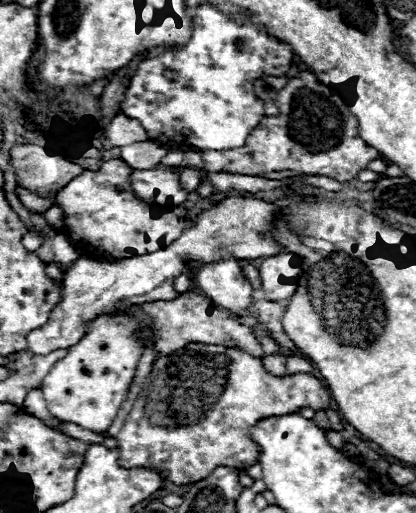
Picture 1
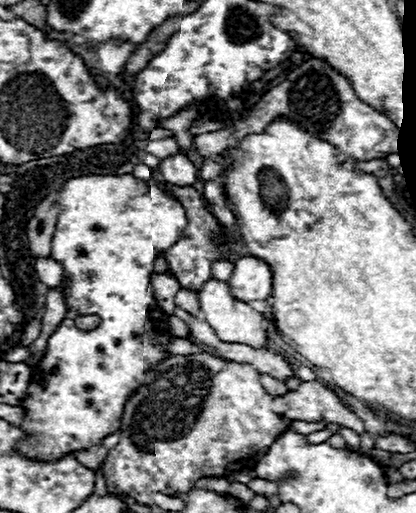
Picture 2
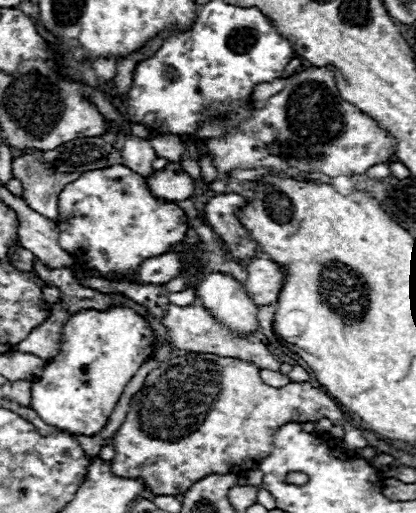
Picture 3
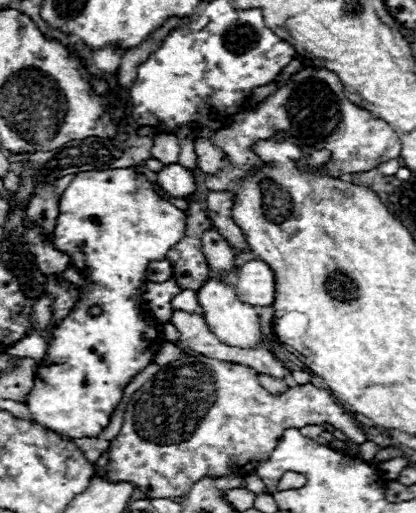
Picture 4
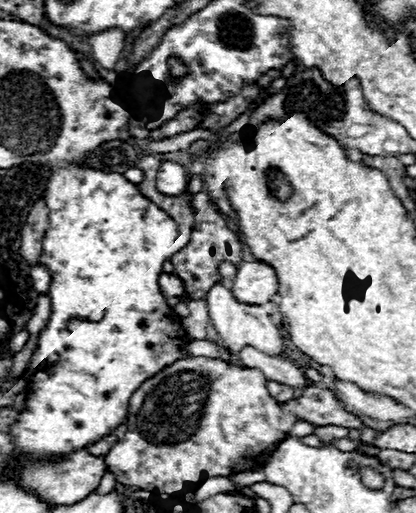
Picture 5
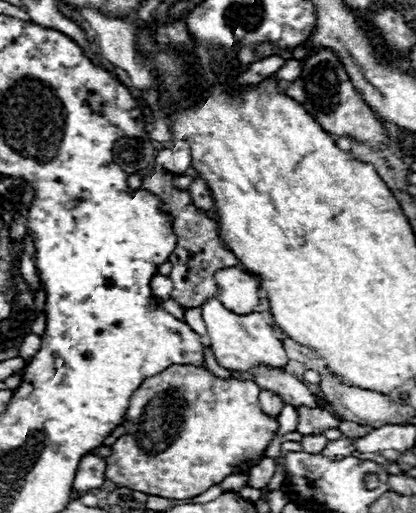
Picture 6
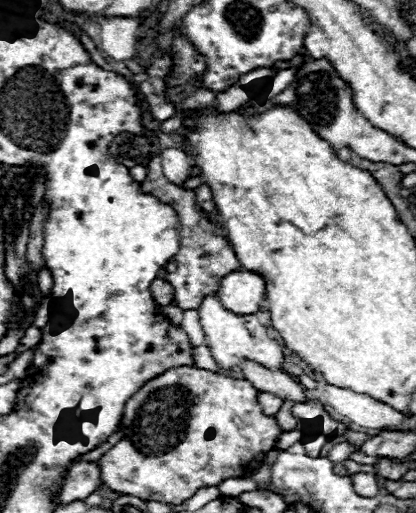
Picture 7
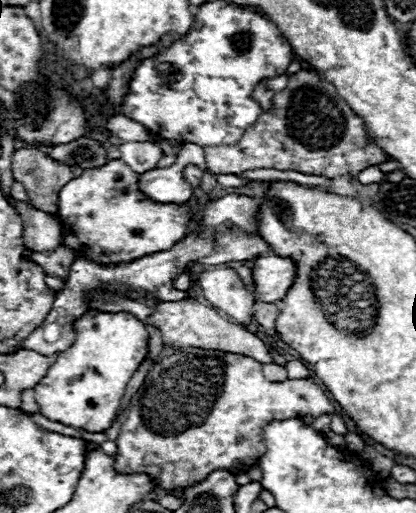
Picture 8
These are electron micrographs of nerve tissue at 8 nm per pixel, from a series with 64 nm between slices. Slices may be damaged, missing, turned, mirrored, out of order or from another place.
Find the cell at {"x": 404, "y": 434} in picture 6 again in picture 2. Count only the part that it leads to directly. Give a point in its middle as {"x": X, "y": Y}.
{"x": 392, "y": 444}

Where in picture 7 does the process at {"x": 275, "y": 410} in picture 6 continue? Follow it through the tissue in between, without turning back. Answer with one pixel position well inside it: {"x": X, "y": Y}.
{"x": 272, "y": 405}

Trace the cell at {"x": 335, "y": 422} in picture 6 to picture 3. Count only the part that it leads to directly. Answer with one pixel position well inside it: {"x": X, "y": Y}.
{"x": 199, "y": 415}

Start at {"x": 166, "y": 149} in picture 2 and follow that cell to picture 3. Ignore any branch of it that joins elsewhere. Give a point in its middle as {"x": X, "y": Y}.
{"x": 167, "y": 147}

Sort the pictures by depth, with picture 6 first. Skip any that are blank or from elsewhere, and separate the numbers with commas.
6, 7, 5, 2, 4, 3, 8, 1

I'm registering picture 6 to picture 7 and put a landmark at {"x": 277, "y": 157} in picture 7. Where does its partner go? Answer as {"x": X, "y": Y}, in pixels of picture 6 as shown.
{"x": 280, "y": 151}

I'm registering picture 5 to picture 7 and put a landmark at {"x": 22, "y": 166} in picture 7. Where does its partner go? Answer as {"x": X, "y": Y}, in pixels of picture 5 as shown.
{"x": 15, "y": 172}

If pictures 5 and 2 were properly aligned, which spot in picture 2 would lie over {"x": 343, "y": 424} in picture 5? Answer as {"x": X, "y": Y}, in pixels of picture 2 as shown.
{"x": 336, "y": 424}

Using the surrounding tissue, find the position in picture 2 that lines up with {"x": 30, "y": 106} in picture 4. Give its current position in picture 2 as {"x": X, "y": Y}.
{"x": 30, "y": 112}

